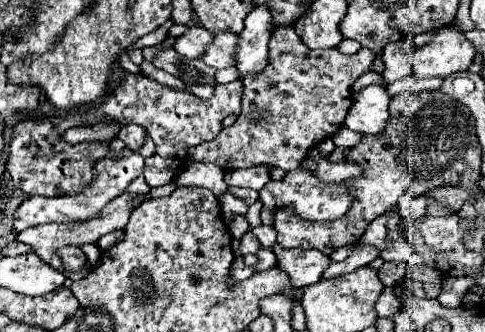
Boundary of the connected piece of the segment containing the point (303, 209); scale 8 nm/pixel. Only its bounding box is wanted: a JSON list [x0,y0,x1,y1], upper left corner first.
[259,167,355,221]

